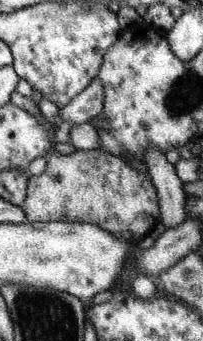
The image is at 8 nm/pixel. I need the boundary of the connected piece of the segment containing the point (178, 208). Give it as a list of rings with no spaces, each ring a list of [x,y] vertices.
[[[157,148],[145,150],[143,162],[161,203],[161,224],[165,230],[183,224],[187,217],[185,190],[175,168]]]

